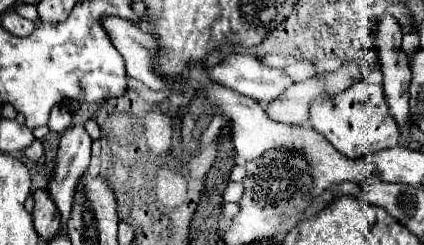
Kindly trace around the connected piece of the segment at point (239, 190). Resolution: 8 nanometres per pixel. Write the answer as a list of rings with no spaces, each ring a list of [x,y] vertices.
[[[228,183],[226,191],[224,191],[224,201],[238,203],[242,199],[242,193],[244,193],[244,185],[242,183]]]

